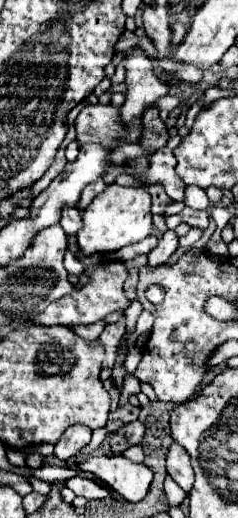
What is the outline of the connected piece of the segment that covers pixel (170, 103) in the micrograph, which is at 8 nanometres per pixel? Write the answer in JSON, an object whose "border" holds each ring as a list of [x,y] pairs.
{"border":[[[165,95],[157,100],[156,107],[160,110],[160,118],[166,121],[171,110],[180,106],[180,101],[177,97]]]}

